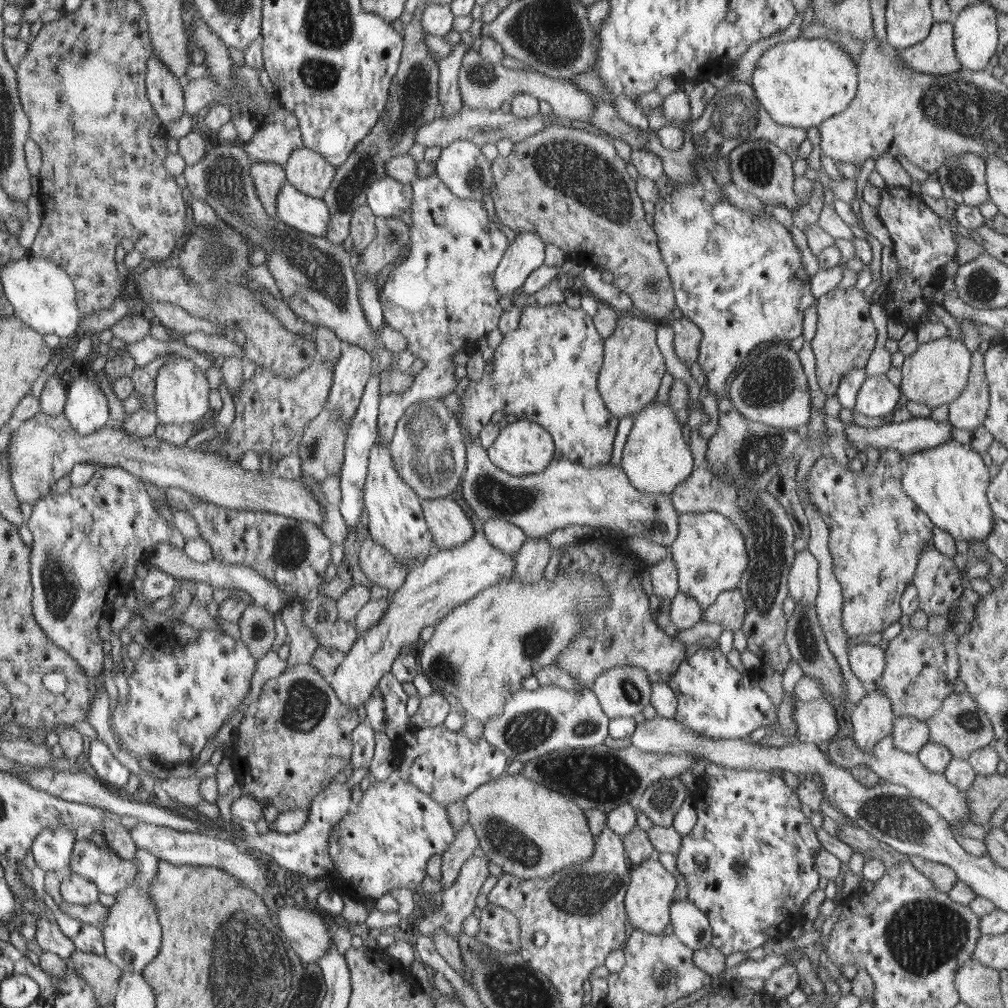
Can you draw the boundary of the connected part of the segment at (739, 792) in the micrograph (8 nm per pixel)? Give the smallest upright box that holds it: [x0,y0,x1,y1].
[676,763,823,957]

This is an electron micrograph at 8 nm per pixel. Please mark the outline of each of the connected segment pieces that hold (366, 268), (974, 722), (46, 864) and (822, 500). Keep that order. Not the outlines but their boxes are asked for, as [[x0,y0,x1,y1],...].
[[354,217,410,278],[925,691,993,759],[30,827,74,876],[804,448,935,637]]

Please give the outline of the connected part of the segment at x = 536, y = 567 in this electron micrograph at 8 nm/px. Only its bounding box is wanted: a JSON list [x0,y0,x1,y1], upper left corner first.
[512,536,552,584]

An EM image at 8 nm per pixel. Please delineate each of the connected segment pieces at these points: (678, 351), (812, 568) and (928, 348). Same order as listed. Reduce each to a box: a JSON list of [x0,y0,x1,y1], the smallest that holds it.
[[669,319,701,365],[786,548,818,606],[900,336,970,409]]

